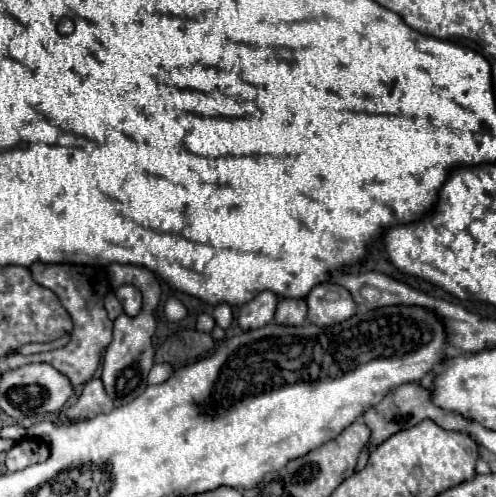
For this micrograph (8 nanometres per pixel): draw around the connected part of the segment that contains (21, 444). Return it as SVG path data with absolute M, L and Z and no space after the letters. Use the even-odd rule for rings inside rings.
M28 437L18 441L8 453L6 453L6 467L10 473L22 471L28 465L46 461L50 455L50 449L46 443L28 443Z

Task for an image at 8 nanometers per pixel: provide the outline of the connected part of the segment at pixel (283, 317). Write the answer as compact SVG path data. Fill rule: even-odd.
M280 299L274 321L278 325L302 325L306 321L306 313L308 307L304 299Z

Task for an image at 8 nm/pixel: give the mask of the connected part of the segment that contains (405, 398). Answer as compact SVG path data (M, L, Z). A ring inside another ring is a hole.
M406 383L406 385L400 385L396 389L392 389L378 405L374 405L372 409L368 409L364 415L362 415L364 423L368 425L370 429L370 447L376 447L380 443L384 443L388 437L392 437L394 433L402 431L402 429L410 429L414 425L418 425L420 421L424 419L432 419L436 425L444 427L444 429L452 429L452 431L464 431L466 425L470 423L468 419L464 419L462 415L454 413L454 411L444 411L440 407L436 407L432 401L430 401L430 393L428 389L424 387L418 387L418 385L412 385L412 383Z

